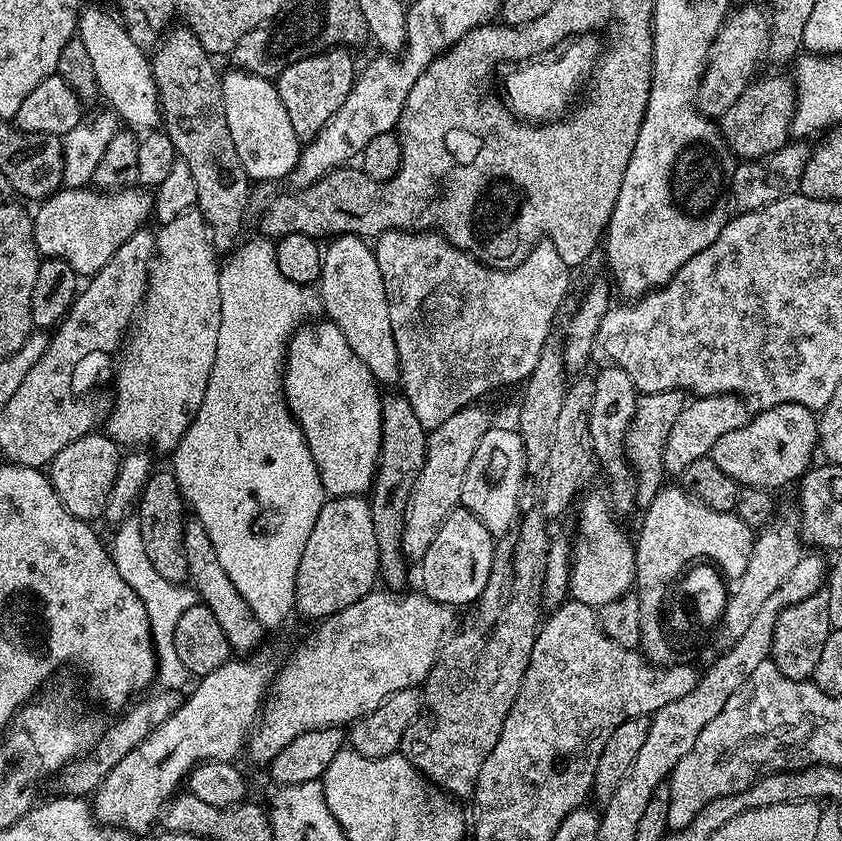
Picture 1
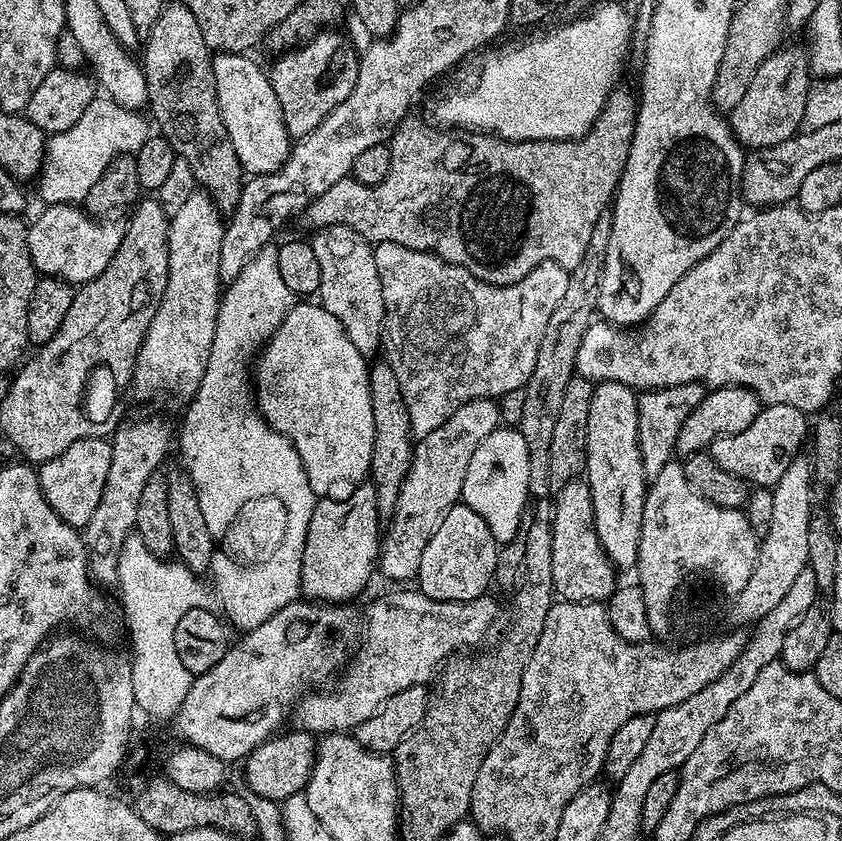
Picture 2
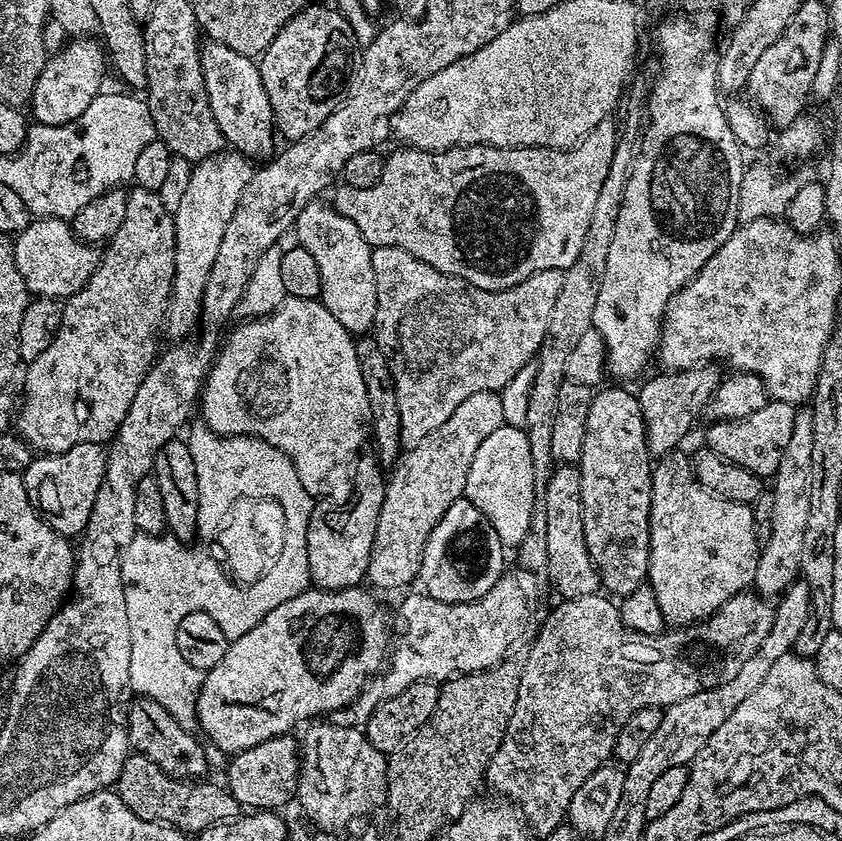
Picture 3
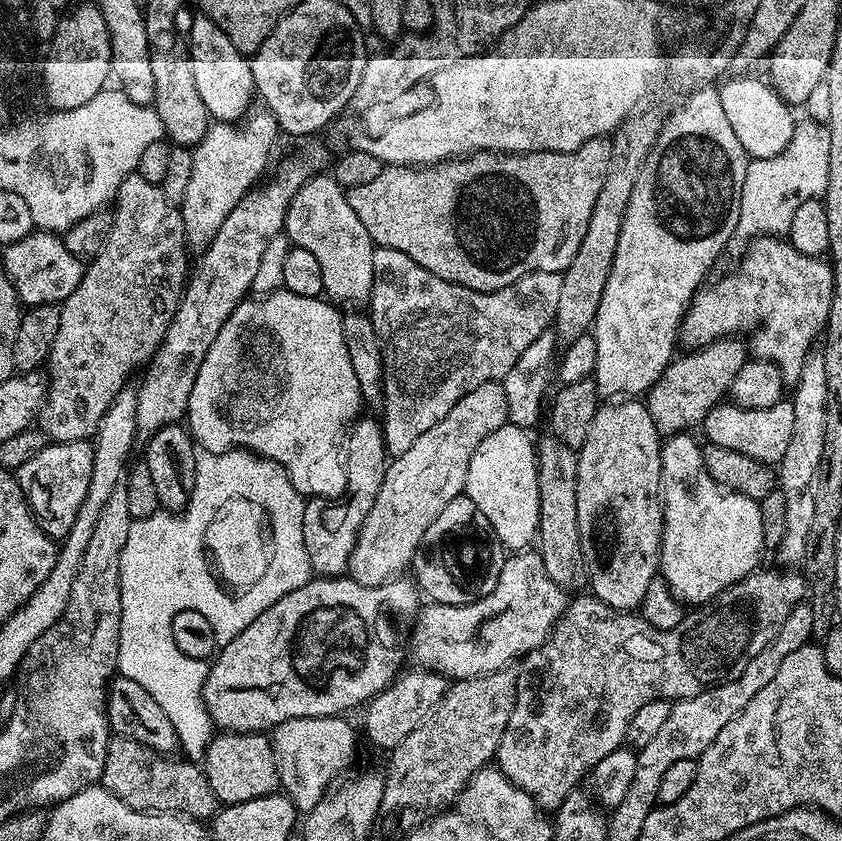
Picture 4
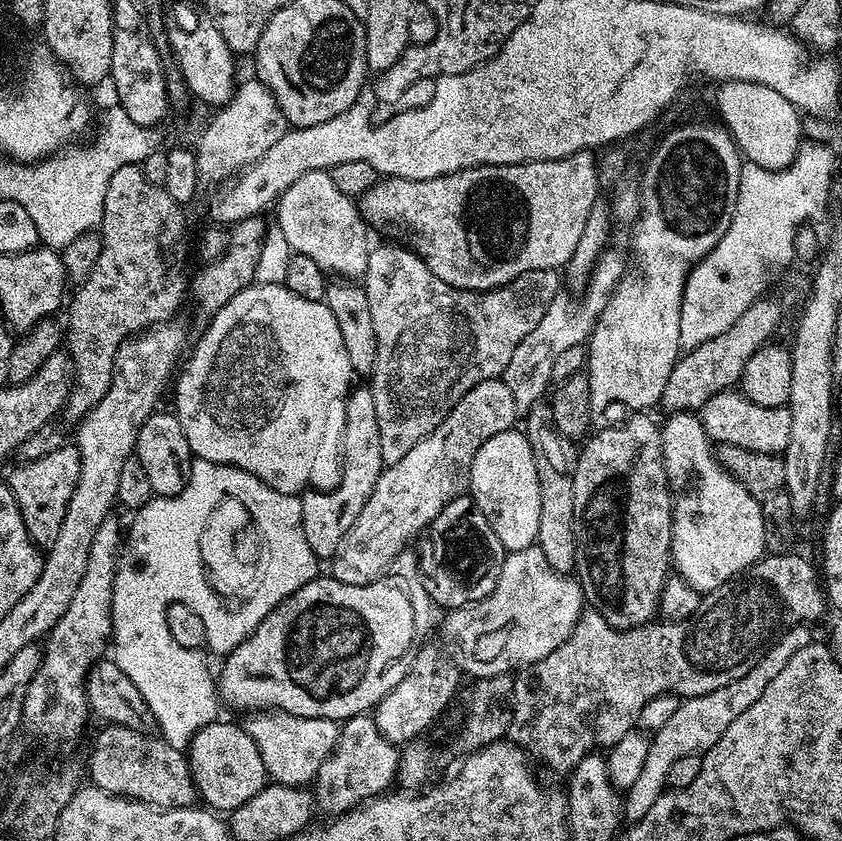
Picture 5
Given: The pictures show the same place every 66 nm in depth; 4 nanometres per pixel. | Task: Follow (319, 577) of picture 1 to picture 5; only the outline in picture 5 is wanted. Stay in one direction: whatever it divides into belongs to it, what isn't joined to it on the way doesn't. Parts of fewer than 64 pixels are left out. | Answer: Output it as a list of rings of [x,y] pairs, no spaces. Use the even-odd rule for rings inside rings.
[[[356,386],[348,393],[346,430],[342,430],[342,454],[344,469],[338,486],[328,492],[305,491],[300,500],[306,542],[310,542],[310,550],[314,550],[317,558],[330,558],[338,550],[342,538],[346,538],[346,530],[350,530],[350,526],[354,526],[354,518],[362,514],[366,498],[374,494],[374,486],[386,467],[382,458],[382,445],[378,439],[378,414],[374,410],[371,387]]]

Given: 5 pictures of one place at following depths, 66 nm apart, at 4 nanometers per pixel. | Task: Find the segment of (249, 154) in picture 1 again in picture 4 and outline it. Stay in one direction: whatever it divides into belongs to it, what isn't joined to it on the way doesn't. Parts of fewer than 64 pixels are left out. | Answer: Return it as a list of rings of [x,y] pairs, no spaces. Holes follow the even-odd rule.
[[[197,15],[192,29],[186,32],[190,67],[194,70],[194,83],[198,95],[206,105],[209,117],[216,122],[239,122],[249,115],[254,104],[254,78],[252,65],[245,53],[238,51],[234,42],[207,16]]]

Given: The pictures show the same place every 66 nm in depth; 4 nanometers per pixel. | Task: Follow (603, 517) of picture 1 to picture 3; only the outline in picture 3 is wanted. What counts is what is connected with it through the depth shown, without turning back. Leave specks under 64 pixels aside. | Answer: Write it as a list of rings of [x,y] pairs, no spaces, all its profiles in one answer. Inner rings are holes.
[[[557,463],[552,470],[552,477],[546,486],[546,494],[543,496],[546,502],[546,562],[548,570],[547,579],[552,579],[552,584],[561,593],[565,600],[582,598],[583,596],[595,596],[601,591],[600,575],[586,548],[584,537],[584,518],[582,516],[582,474],[576,464]]]

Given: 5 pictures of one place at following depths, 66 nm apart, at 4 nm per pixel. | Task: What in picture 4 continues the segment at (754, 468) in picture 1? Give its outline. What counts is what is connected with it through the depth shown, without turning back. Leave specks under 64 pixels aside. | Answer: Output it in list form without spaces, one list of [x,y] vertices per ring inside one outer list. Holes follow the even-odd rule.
[[[788,398],[762,410],[721,402],[713,406],[710,414],[706,414],[703,432],[703,439],[709,444],[727,446],[730,450],[738,450],[738,454],[747,454],[750,458],[758,458],[758,462],[776,466],[790,446],[790,434],[794,434],[794,406]]]

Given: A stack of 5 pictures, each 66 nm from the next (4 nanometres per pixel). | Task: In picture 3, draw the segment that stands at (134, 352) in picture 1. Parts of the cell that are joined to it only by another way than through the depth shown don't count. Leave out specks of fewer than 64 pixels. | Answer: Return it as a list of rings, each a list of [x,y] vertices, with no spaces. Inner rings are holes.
[[[221,150],[193,167],[190,182],[182,193],[182,202],[175,212],[176,249],[174,250],[174,282],[168,299],[166,332],[172,338],[188,338],[197,331],[202,311],[202,294],[206,294],[206,278],[214,266],[218,246],[226,234],[226,226],[234,215],[234,206],[242,198],[246,182],[250,182],[254,164],[235,150]]]

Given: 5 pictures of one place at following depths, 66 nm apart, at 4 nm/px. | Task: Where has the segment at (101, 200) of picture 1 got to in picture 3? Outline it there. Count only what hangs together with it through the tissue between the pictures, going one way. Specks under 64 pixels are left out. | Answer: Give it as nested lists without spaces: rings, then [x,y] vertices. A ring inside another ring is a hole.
[[[53,216],[29,219],[28,225],[15,233],[12,249],[18,272],[33,297],[67,298],[74,295],[88,281],[90,274],[94,274],[102,255],[95,243],[80,240],[75,235],[69,221]]]

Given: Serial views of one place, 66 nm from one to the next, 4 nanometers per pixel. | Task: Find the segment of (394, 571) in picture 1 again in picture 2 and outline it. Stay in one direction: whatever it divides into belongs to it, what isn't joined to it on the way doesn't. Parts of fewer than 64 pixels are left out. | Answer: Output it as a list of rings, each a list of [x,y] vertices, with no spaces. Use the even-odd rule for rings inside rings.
[[[386,362],[373,363],[368,369],[370,407],[374,409],[374,454],[370,483],[376,490],[376,501],[381,517],[391,517],[402,490],[402,482],[412,465],[414,437],[410,426],[410,414],[406,410],[406,398],[402,398],[402,386],[394,370]]]

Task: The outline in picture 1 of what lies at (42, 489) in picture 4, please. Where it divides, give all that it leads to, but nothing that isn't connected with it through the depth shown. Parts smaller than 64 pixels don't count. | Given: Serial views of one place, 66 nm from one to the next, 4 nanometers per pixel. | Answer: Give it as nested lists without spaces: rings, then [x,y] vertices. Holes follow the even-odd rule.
[[[93,430],[78,438],[78,442],[70,442],[70,446],[59,452],[50,465],[50,479],[58,498],[62,498],[62,506],[66,506],[74,518],[89,522],[95,521],[95,516],[103,517],[122,459],[121,445],[114,443],[107,434],[100,433],[99,436],[98,433],[99,431]]]

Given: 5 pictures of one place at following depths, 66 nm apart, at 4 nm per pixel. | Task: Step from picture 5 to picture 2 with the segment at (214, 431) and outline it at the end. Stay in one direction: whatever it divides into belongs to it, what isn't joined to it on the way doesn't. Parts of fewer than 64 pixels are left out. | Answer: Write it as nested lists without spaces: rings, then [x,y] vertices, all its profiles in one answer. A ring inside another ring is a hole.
[[[296,302],[293,303],[291,310],[286,314],[286,318],[278,326],[278,330],[269,338],[268,343],[264,345],[262,351],[259,353],[258,359],[254,364],[254,403],[261,416],[268,423],[268,427],[278,430],[286,438],[290,438],[290,442],[296,450],[298,450],[298,456],[302,458],[302,466],[306,470],[306,478],[308,479],[308,485],[310,490],[314,490],[314,494],[317,498],[322,500],[345,500],[350,498],[350,494],[354,494],[354,490],[360,487],[369,479],[372,470],[372,455],[374,454],[374,409],[370,407],[370,386],[368,385],[368,369],[370,367],[369,361],[360,353],[358,346],[354,346],[354,342],[350,342],[350,338],[346,338],[346,330],[342,330],[342,322],[338,322],[338,318],[334,318],[334,314],[330,314],[326,309],[318,302]]]

